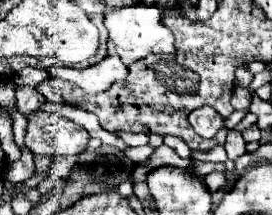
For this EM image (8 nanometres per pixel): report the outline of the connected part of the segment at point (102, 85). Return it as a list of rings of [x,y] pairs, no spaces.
[[[106,56],[94,66],[76,70],[76,68],[66,68],[66,66],[52,66],[48,68],[50,76],[58,76],[62,80],[78,84],[86,94],[96,94],[104,92],[110,88],[110,84],[120,82],[126,78],[128,68],[122,64],[118,56]]]

